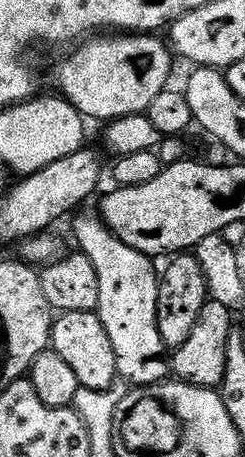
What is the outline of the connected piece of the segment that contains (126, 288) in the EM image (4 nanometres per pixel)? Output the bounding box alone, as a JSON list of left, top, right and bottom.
[74,214,168,389]

